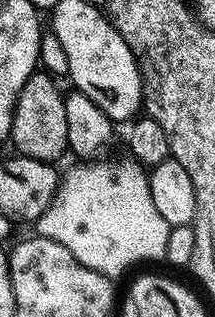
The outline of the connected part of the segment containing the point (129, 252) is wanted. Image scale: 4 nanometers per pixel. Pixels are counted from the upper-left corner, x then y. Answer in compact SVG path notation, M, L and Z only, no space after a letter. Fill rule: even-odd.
M90 159L87 165L74 165L67 173L61 174L58 182L58 187L54 192L54 198L50 200L50 205L46 210L42 212L41 217L36 222L37 236L47 237L52 239L56 243L60 243L60 247L64 247L72 254L78 262L84 267L88 267L92 271L102 273L105 277L111 279L117 279L125 269L130 269L133 265L138 265L141 261L159 261L161 262L166 256L166 248L168 247L168 235L172 226L168 223L164 223L163 217L160 215L160 211L156 211L156 203L152 203L152 191L150 190L150 179L147 170L143 166L139 165L137 161L133 159L125 159L126 161L94 161L98 159Z

